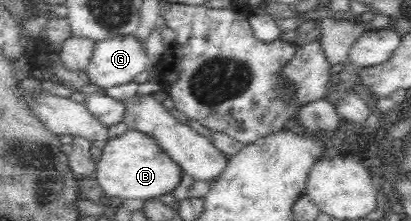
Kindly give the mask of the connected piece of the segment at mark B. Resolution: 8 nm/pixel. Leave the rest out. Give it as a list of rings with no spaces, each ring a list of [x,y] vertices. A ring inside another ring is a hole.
[[[128,129],[115,138],[107,139],[96,164],[95,175],[104,193],[134,204],[172,193],[182,181],[178,163],[167,155],[156,138],[136,129]]]

